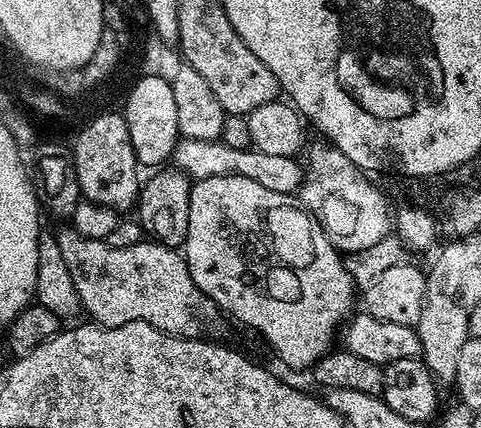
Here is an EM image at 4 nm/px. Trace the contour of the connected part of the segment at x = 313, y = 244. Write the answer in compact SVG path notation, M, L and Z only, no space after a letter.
M217 175L216 177L201 177L192 184L189 195L189 231L187 232L187 244L185 256L189 275L193 275L193 283L204 293L209 300L220 310L223 309L231 317L236 317L243 325L256 329L269 344L275 348L275 353L291 369L310 370L316 361L320 361L325 354L332 352L335 341L335 332L340 332L341 326L348 320L352 312L351 304L356 304L357 290L351 282L351 276L347 270L344 258L339 250L329 243L325 231L315 224L306 208L298 204L290 205L288 198L277 191L269 191L269 187L261 187L261 183L253 183L253 179L245 179L241 175Z

